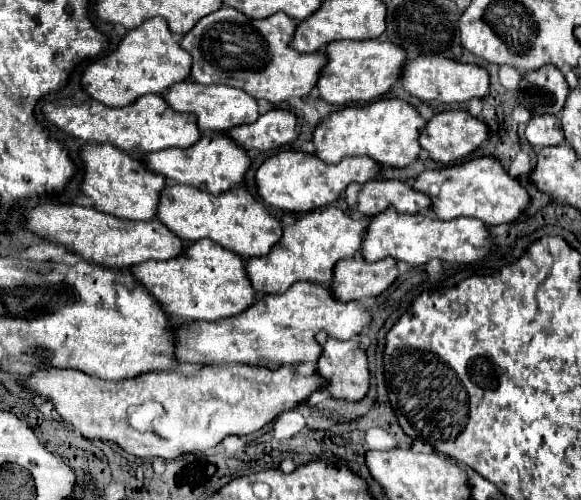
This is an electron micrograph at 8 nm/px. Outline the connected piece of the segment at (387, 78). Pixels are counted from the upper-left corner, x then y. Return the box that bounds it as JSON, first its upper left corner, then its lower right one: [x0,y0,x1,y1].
[317,39,405,106]

